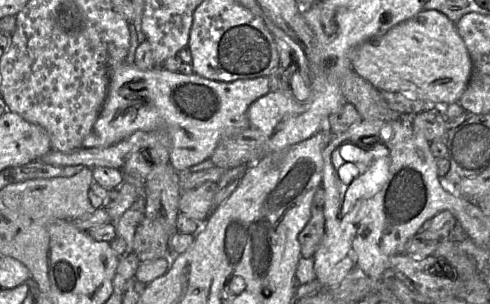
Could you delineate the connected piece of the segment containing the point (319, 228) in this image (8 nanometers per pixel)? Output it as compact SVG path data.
M321 186L315 192L313 198L311 217L298 236L301 258L313 257L322 240L325 232L324 203L325 191Z

